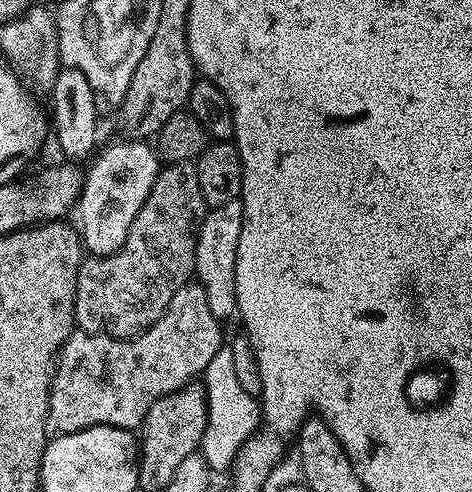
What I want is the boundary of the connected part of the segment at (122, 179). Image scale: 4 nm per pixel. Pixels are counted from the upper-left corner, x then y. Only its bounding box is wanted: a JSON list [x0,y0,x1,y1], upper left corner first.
[75,137,163,257]

